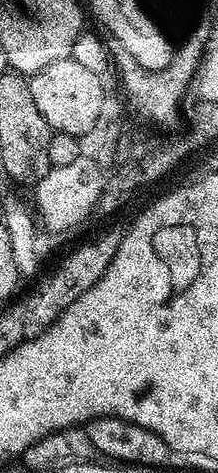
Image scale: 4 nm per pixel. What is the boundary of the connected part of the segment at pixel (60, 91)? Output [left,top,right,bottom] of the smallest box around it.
[29,57,105,136]

